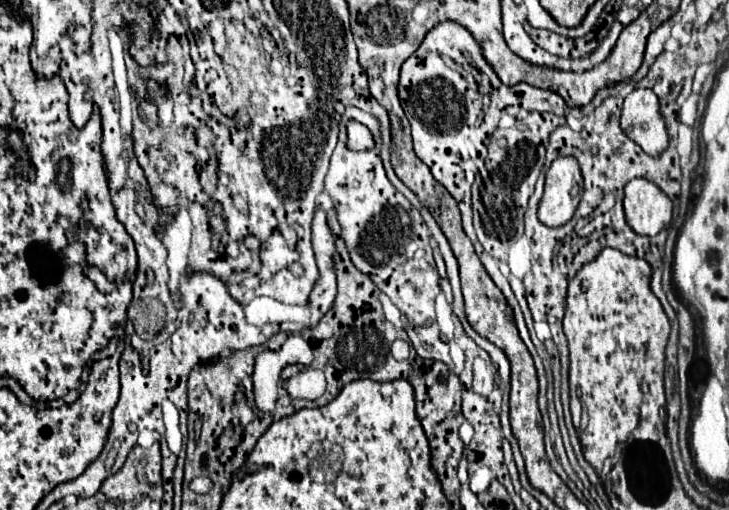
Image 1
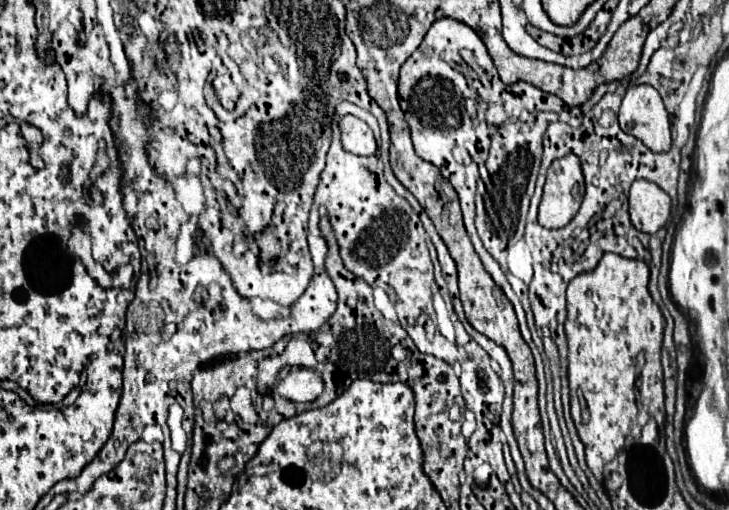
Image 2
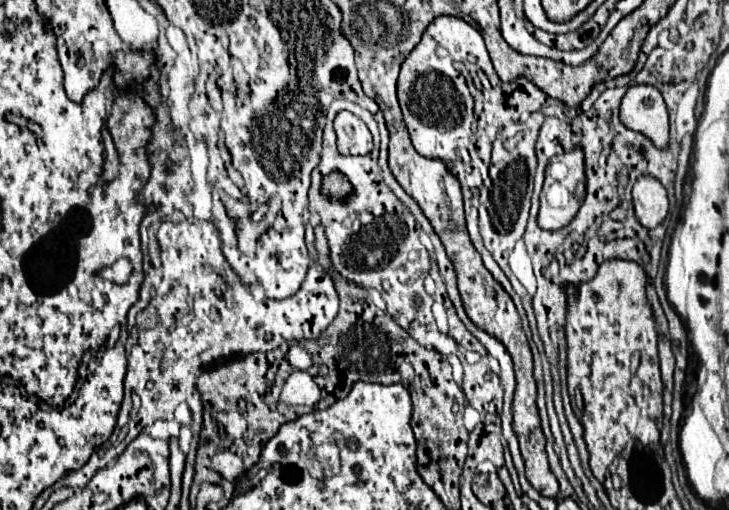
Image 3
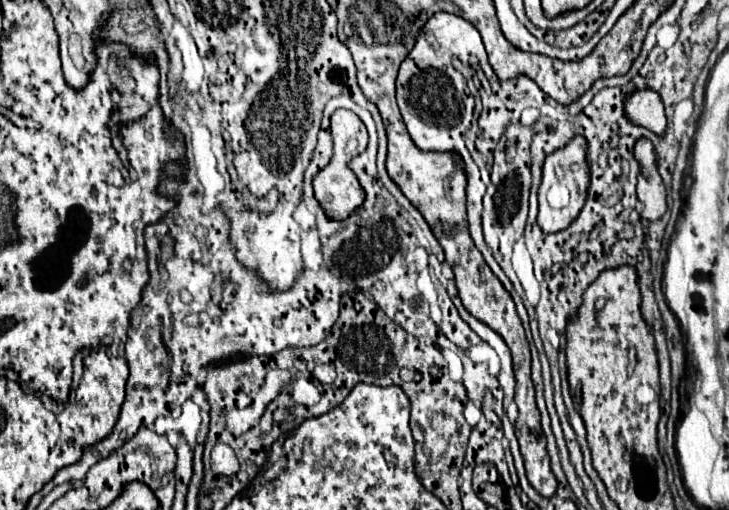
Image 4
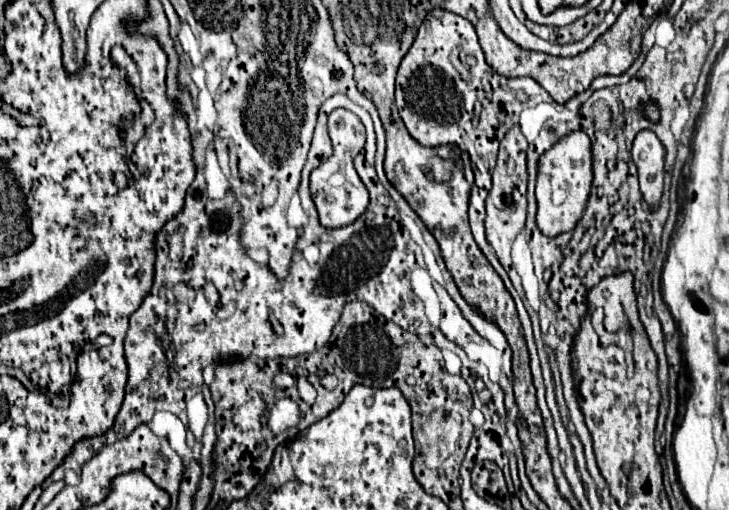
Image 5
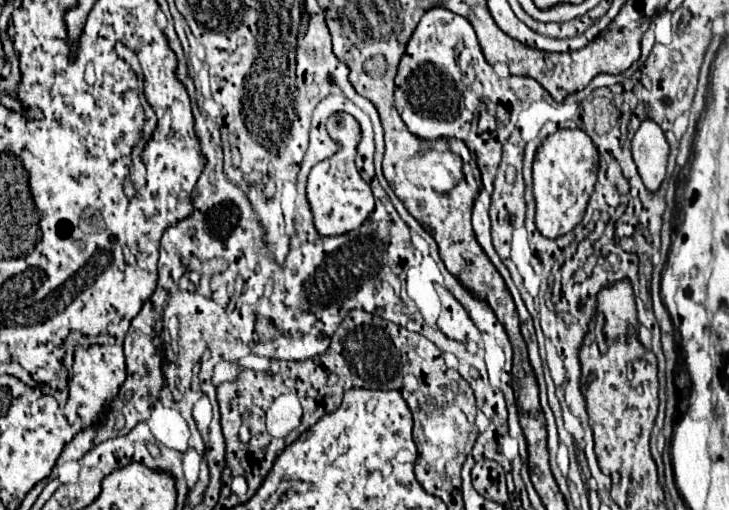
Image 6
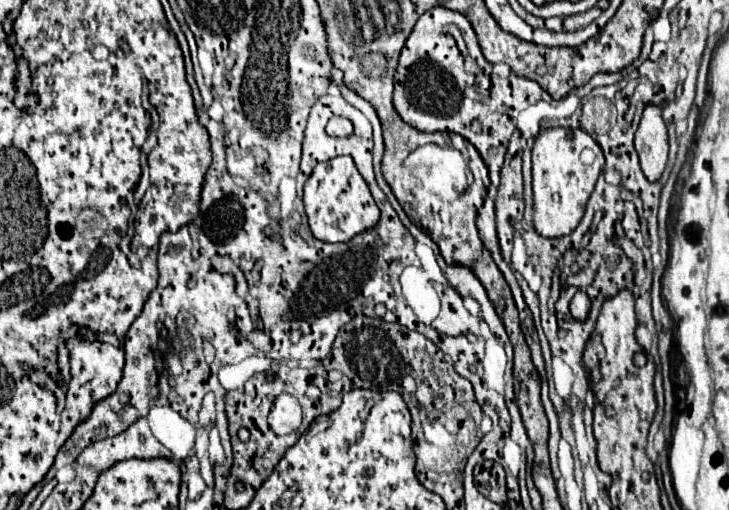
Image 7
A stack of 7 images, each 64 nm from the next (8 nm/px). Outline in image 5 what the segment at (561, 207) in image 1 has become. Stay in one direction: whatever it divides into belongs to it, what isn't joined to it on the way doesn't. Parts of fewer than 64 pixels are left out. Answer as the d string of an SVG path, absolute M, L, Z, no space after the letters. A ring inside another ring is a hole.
M572 132L558 144L554 144L548 152L544 152L538 164L536 224L542 230L542 234L558 236L562 232L572 230L586 208L590 186L592 186L590 138L584 132Z

